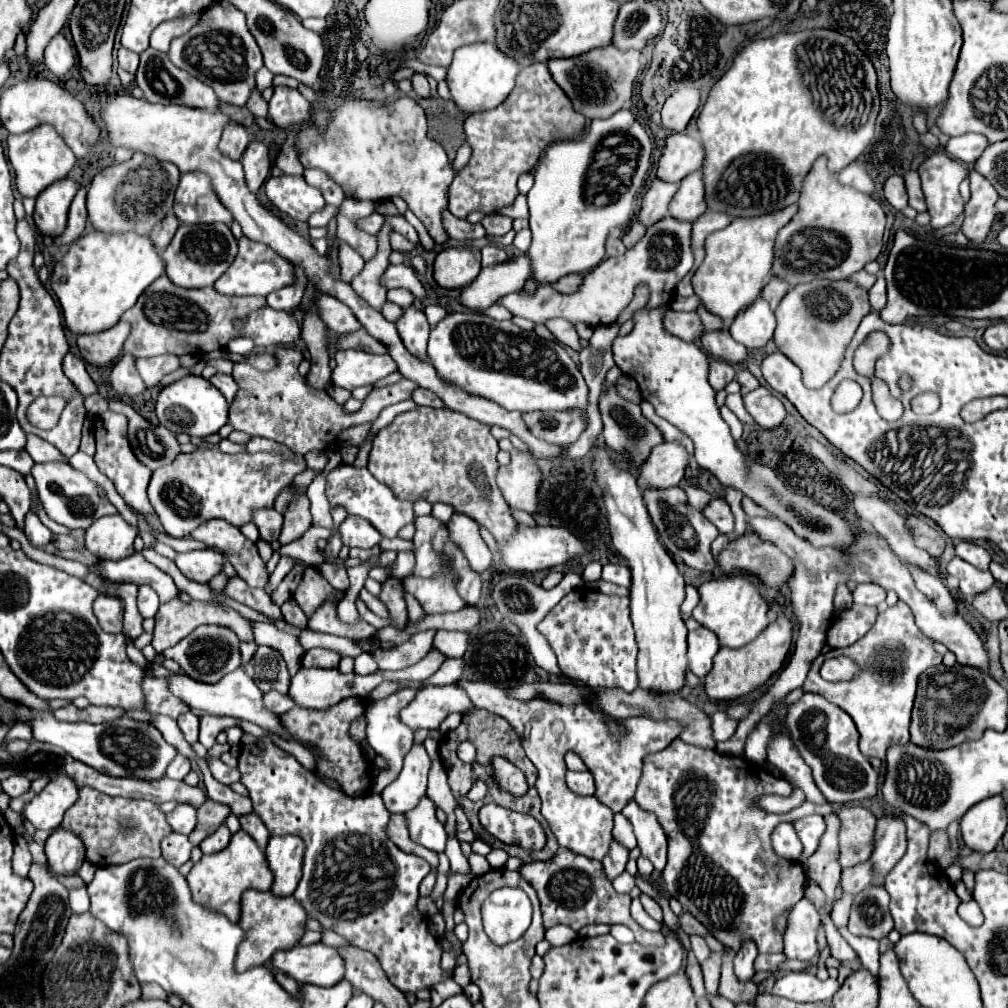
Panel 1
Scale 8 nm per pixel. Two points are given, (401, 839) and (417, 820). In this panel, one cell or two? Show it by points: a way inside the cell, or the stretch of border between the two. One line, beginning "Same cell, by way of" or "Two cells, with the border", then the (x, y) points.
Two cells, with the border (404, 812), (406, 815), (407, 827), (409, 828), (410, 838), (416, 844), (419, 844), (421, 847), (427, 848), (428, 850), (439, 852)

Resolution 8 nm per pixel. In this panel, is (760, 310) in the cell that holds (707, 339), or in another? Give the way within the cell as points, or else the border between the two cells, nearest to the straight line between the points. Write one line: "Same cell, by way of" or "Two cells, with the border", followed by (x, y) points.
Two cells, with the border (728, 326), (732, 338), (734, 338), (736, 342), (739, 342), (740, 344), (746, 346), (746, 348), (751, 351)

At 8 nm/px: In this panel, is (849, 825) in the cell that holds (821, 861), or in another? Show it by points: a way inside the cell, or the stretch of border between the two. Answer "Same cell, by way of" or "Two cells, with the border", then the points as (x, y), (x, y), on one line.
Two cells, with the border (833, 813), (834, 816), (839, 820), (839, 854), (837, 855), (837, 861), (839, 862), (841, 869)

